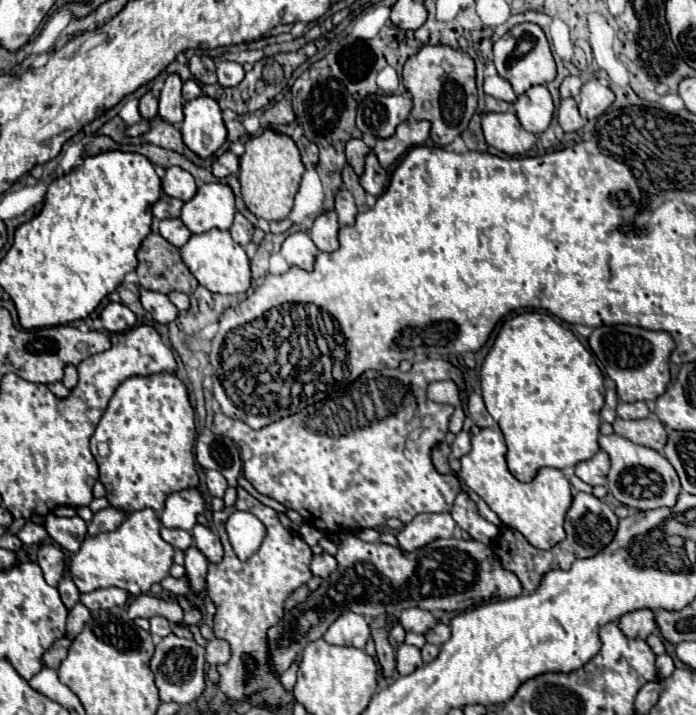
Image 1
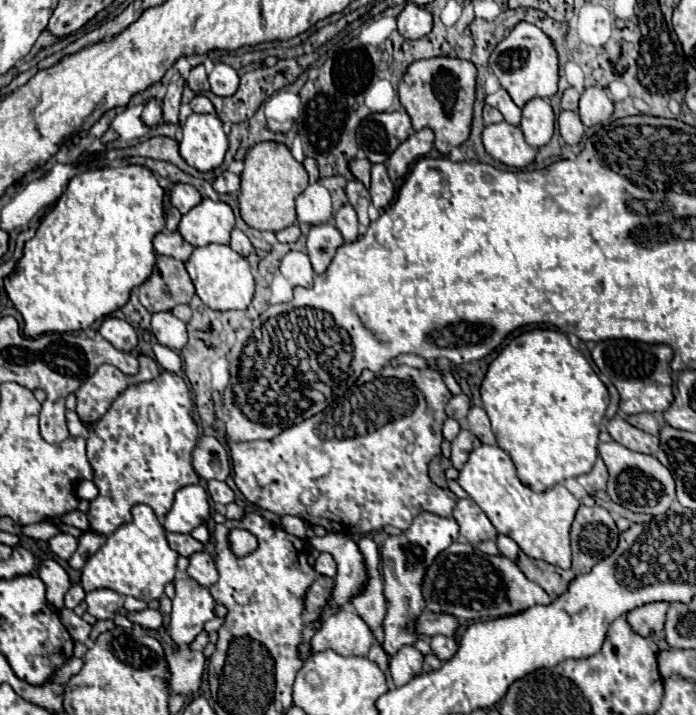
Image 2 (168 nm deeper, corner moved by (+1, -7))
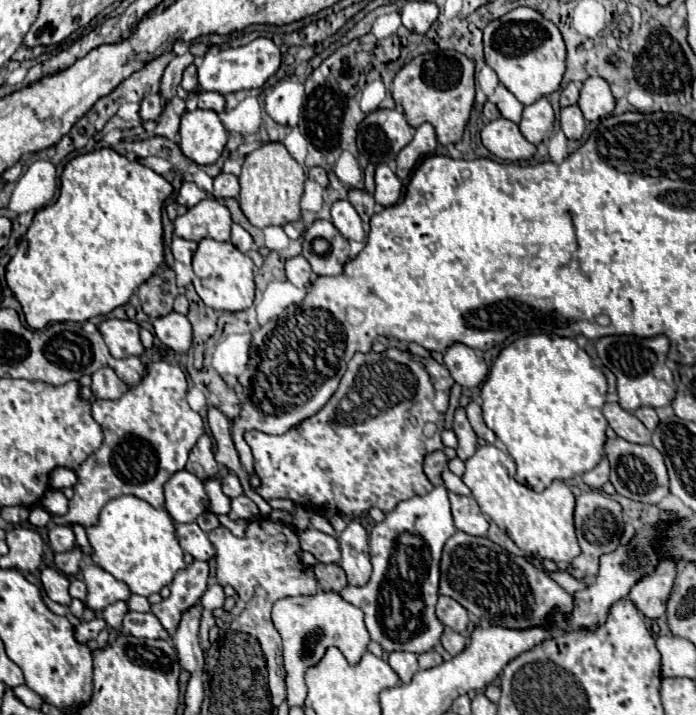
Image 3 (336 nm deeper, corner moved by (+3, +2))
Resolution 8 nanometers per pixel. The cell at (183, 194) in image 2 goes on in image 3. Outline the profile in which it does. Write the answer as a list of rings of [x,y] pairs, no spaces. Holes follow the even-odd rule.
[[[184,181],[178,193],[178,203],[182,207],[194,207],[196,203],[200,203],[202,199],[206,199],[206,191],[202,191],[194,181]]]

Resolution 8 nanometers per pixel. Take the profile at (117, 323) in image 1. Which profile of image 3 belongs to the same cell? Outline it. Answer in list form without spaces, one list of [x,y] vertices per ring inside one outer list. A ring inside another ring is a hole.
[[[104,319],[98,325],[100,333],[104,335],[104,341],[110,349],[110,353],[116,359],[140,355],[144,351],[144,345],[140,343],[138,331],[140,327],[134,321],[122,321],[122,319]]]

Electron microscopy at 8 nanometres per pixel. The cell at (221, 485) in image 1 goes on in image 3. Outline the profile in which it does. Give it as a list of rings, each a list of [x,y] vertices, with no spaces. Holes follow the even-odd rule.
[[[228,473],[228,475],[224,475],[222,477],[222,491],[224,491],[224,495],[226,497],[238,497],[238,495],[242,495],[242,487],[240,487],[240,481],[238,481],[238,477],[234,475],[234,473]]]

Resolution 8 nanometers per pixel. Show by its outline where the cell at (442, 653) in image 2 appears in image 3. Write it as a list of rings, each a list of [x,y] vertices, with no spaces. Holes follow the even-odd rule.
[[[446,629],[446,631],[442,633],[440,643],[442,643],[442,647],[444,647],[452,657],[458,655],[458,653],[466,647],[466,639],[464,639],[460,633],[452,631],[452,629]]]

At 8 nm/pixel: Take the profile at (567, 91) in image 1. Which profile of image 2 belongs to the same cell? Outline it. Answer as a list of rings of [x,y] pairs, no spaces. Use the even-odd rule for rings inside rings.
[[[568,88],[566,92],[564,92],[564,96],[562,96],[562,110],[572,110],[572,112],[578,112],[578,98],[580,98],[580,94],[578,94],[578,90],[574,90],[574,88]]]

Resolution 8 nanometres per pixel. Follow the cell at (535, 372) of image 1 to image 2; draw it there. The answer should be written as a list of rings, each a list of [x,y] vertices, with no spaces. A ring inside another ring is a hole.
[[[530,330],[530,332],[524,332],[520,336],[516,336],[500,354],[498,358],[490,364],[488,368],[488,374],[480,386],[480,394],[482,394],[482,404],[484,404],[484,410],[492,422],[492,432],[498,440],[498,446],[502,450],[506,450],[518,470],[518,478],[524,486],[532,488],[534,492],[544,492],[548,488],[552,488],[554,484],[560,484],[568,478],[576,478],[580,474],[588,474],[598,458],[598,434],[600,434],[600,426],[602,426],[602,420],[604,420],[604,414],[606,414],[606,408],[608,408],[608,390],[606,386],[602,384],[602,380],[596,376],[596,372],[592,370],[592,366],[588,364],[588,360],[584,358],[584,354],[580,350],[576,350],[574,346],[570,346],[568,342],[568,336],[564,332],[558,332],[558,330]]]

